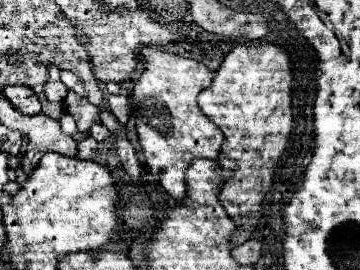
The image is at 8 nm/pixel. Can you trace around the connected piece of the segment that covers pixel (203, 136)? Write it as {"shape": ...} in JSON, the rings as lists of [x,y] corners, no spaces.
{"shape":[[[143,48],[141,58],[145,62],[145,68],[131,90],[131,110],[135,112],[139,144],[141,144],[145,162],[149,170],[159,178],[159,184],[167,190],[169,196],[173,196],[175,200],[181,200],[185,196],[185,170],[189,168],[189,164],[195,158],[217,158],[221,150],[221,142],[223,142],[221,130],[211,120],[207,120],[197,108],[197,94],[211,86],[213,72],[201,62],[195,62],[185,56],[169,54],[157,48]]]}

